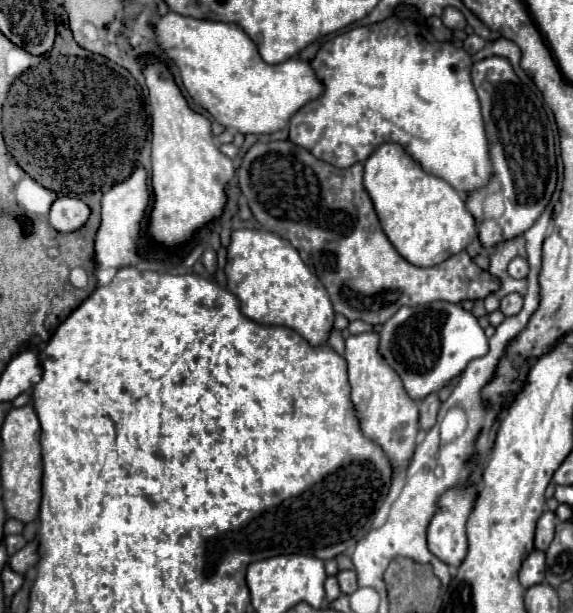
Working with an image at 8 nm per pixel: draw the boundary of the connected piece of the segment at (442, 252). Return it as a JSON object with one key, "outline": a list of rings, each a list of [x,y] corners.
{"outline":[[[383,143],[365,163],[365,189],[375,205],[387,239],[403,259],[417,267],[439,265],[447,257],[465,249],[475,237],[475,219],[465,207],[465,199],[445,179],[425,173],[401,145]]]}

